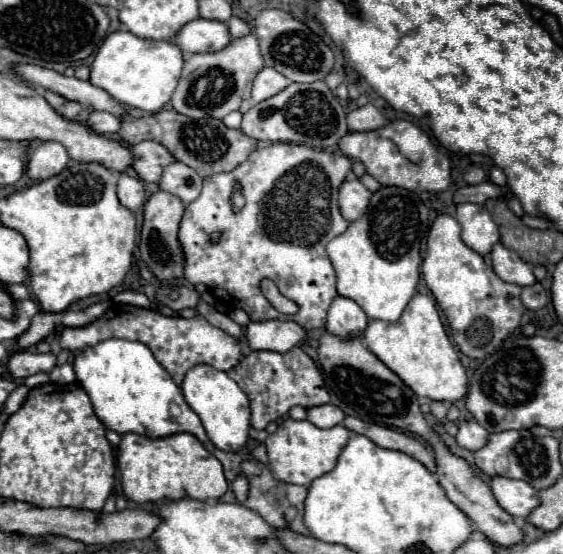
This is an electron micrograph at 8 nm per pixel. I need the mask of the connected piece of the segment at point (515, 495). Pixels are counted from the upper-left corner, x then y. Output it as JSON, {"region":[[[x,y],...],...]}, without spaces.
{"region":[[[493,477],[489,487],[497,503],[513,517],[527,517],[529,511],[533,511],[539,505],[537,491],[525,481]]]}

